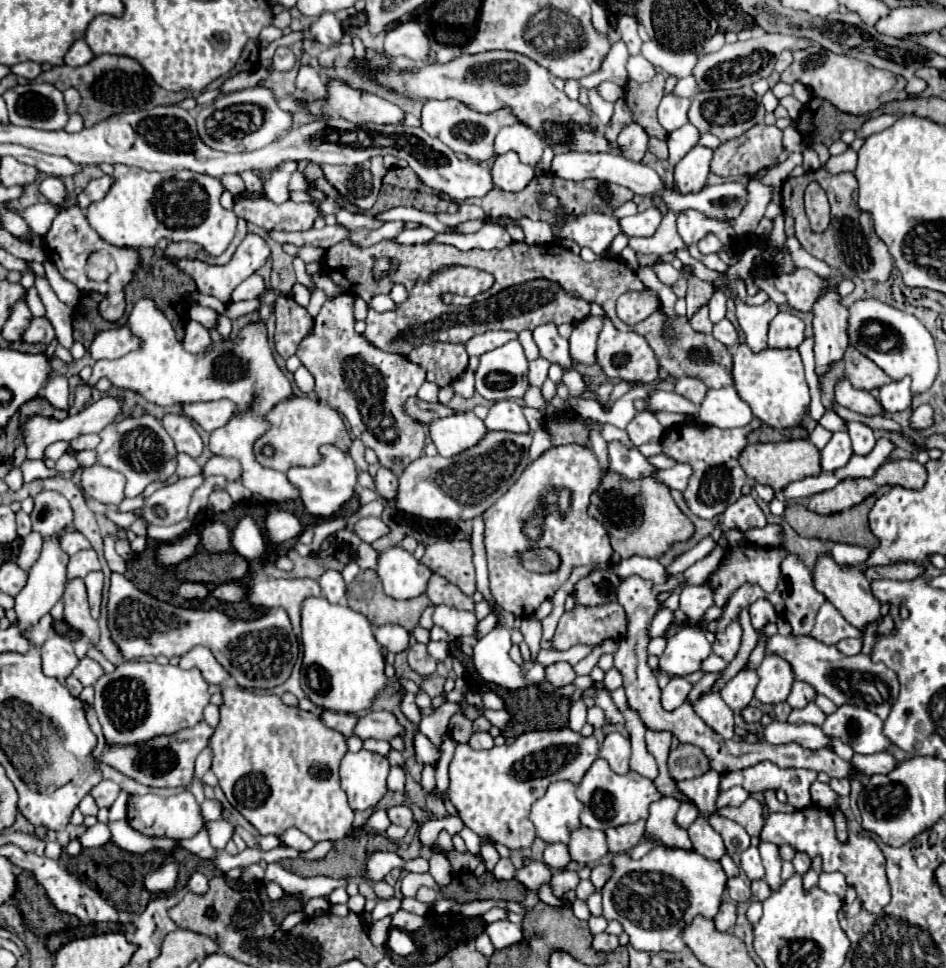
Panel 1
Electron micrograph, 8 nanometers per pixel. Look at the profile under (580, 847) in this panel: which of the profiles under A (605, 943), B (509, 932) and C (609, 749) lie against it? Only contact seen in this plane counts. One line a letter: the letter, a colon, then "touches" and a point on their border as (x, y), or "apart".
A: apart
B: apart
C: apart

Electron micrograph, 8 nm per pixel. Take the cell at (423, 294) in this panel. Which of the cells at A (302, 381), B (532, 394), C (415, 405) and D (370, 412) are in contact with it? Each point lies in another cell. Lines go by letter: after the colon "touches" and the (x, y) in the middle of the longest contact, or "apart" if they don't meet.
A: apart
B: apart
C: apart
D: touches (383, 349)

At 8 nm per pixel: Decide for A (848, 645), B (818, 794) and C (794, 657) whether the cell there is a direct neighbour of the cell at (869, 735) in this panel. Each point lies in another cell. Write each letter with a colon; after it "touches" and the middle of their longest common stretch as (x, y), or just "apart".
A: apart
B: apart
C: touches (864, 708)

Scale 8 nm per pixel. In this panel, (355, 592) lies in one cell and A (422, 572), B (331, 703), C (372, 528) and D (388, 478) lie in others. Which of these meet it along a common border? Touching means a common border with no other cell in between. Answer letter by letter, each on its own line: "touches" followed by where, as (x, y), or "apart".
A: touches (393, 597)
B: touches (360, 613)
C: apart
D: apart

